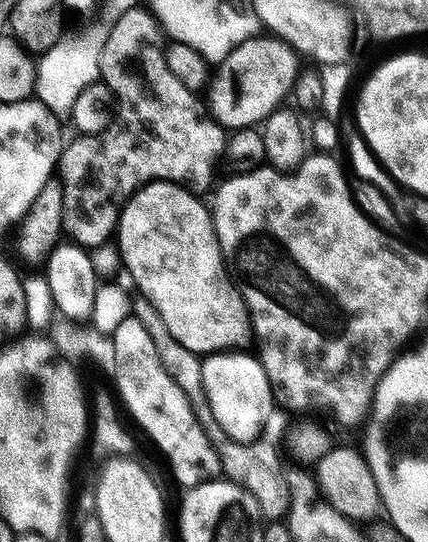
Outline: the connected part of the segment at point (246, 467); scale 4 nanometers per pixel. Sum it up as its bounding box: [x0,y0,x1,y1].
[132,296,290,520]

